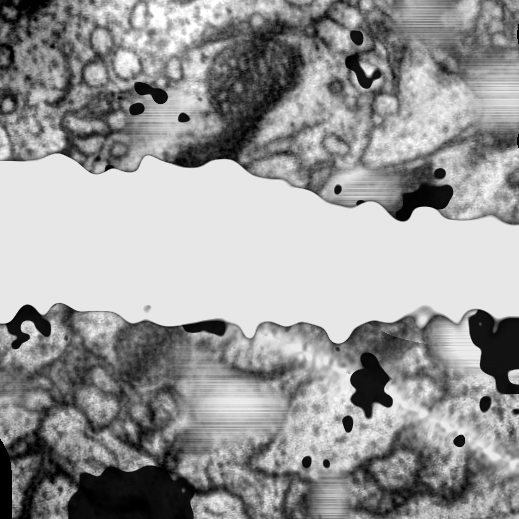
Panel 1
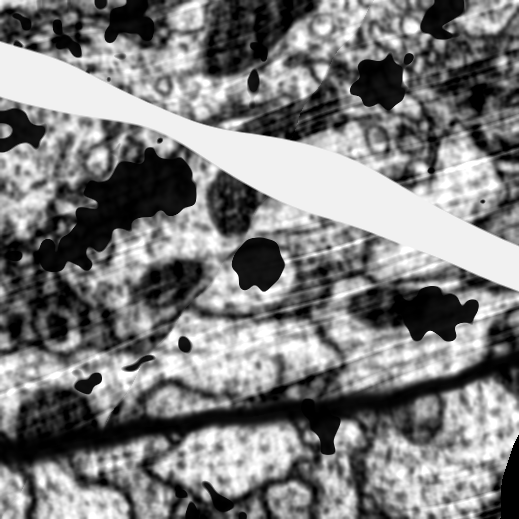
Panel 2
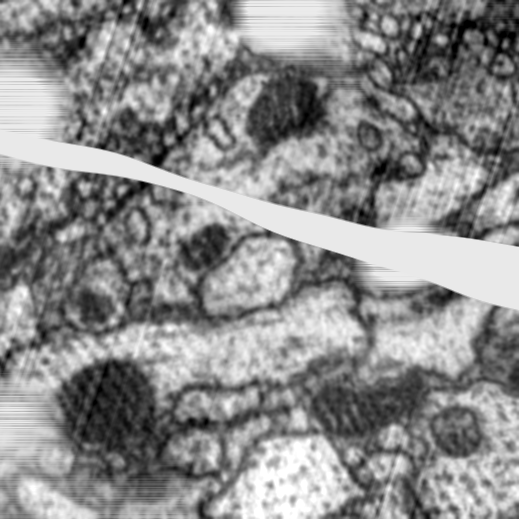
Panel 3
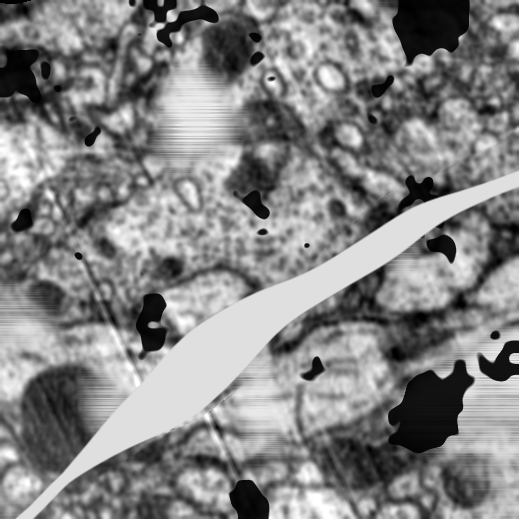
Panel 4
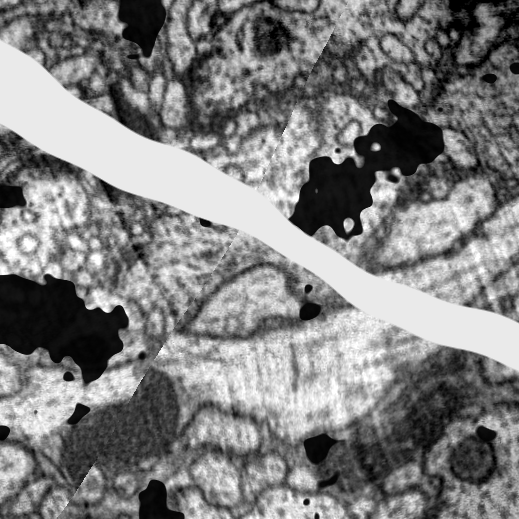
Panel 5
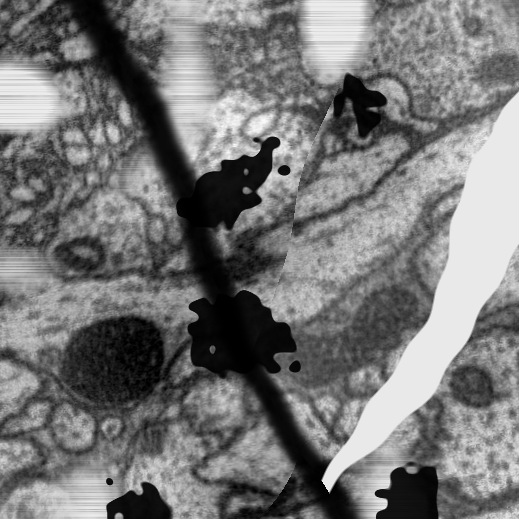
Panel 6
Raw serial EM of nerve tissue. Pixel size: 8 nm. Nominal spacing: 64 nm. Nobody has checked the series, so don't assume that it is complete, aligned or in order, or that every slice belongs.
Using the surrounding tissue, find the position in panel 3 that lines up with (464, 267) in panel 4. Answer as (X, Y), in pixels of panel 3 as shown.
(446, 189)

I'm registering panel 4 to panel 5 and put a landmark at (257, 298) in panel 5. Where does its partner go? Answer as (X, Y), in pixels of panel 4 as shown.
(191, 302)

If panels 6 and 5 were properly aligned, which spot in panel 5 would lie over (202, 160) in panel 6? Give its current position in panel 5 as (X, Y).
(300, 164)

